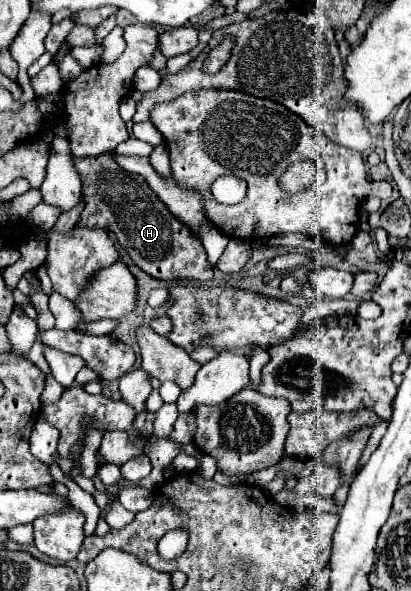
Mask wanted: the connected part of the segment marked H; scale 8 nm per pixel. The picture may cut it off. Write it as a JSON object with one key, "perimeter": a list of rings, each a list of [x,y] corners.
{"perimeter":[[[113,154],[99,156],[73,156],[75,170],[83,182],[83,196],[87,198],[87,228],[103,228],[115,234],[115,240],[127,250],[131,260],[159,280],[211,280],[213,268],[209,266],[201,240],[175,218],[159,196],[149,190],[143,176],[125,172],[113,160]]]}

